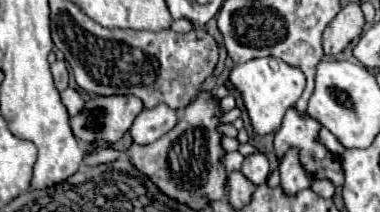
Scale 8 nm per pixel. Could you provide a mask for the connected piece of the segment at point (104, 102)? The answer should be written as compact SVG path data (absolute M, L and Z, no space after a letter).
M92 96L80 114L70 116L70 128L80 142L92 144L94 140L104 140L116 144L130 130L142 108L138 98Z

